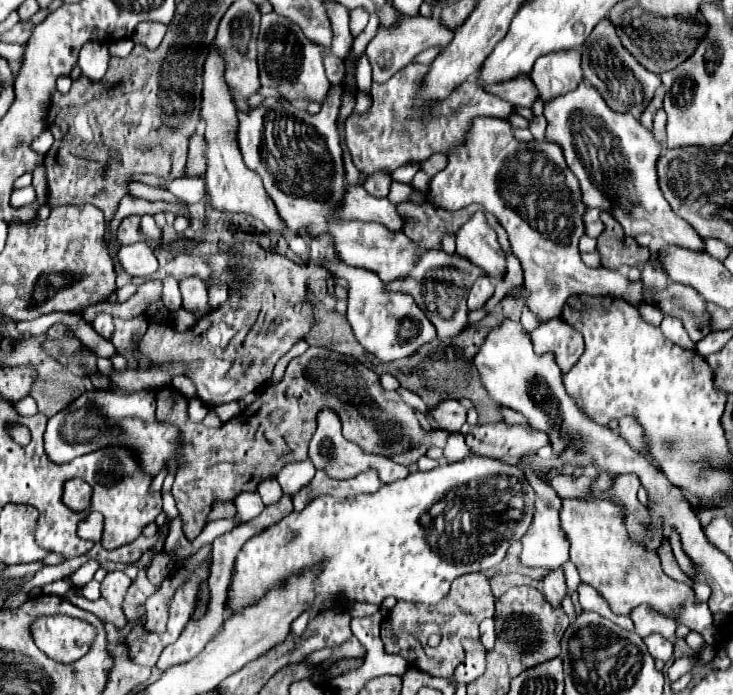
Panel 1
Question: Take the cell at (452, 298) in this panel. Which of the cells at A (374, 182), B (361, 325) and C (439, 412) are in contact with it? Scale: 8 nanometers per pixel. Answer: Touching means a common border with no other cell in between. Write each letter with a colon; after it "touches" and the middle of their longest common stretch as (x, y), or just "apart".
A: apart
B: touches (416, 304)
C: apart

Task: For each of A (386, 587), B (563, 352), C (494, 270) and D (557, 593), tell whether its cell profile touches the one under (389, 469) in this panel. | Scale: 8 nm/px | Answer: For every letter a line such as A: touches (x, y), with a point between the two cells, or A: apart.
A: touches (395, 480)
B: apart
C: apart
D: apart

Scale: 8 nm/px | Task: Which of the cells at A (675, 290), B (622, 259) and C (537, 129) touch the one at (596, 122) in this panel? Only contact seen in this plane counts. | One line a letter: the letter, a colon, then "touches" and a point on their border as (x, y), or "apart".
A: touches (569, 169)
B: touches (619, 223)
C: touches (545, 127)

